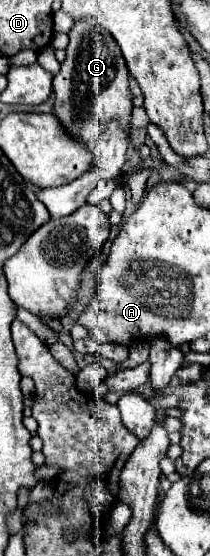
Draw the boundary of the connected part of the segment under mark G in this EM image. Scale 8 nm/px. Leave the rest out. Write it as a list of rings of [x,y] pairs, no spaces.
[[[93,18],[75,22],[69,38],[71,42],[67,46],[67,58],[61,64],[59,74],[53,78],[53,110],[73,140],[95,148],[99,134],[103,134],[103,126],[107,126],[111,118],[119,118],[123,124],[131,122],[133,102],[129,88],[129,70],[115,40],[107,30],[99,28]]]

